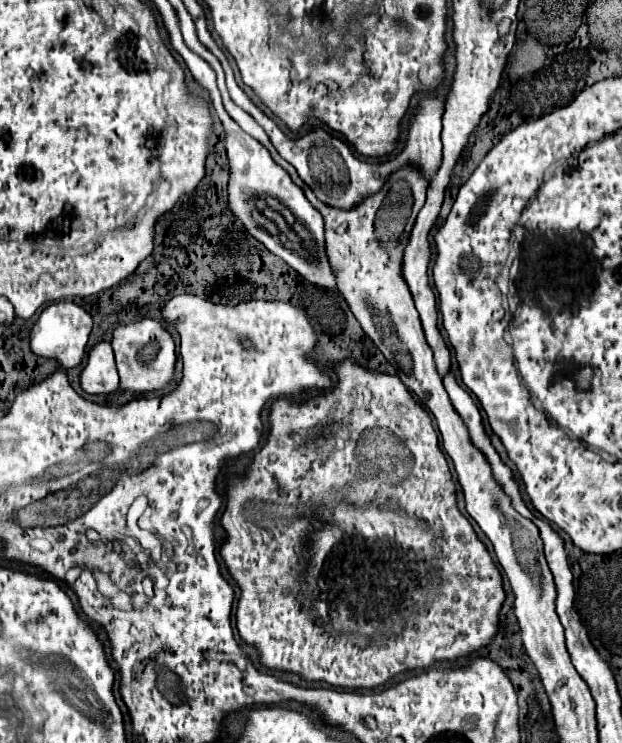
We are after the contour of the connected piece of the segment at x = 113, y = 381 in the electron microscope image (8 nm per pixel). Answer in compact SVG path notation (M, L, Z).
M98 343L88 353L88 365L80 375L82 389L90 395L112 393L118 389L118 371L110 343Z

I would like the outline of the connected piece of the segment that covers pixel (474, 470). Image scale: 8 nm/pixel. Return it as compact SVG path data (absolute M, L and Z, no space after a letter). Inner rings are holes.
M404 167L394 173L380 193L368 197L360 207L350 211L332 209L320 203L316 197L308 199L312 207L316 207L316 211L320 211L324 217L328 263L336 275L338 291L346 299L364 333L382 351L386 361L400 371L396 373L400 381L414 395L418 395L418 399L436 417L438 429L442 433L444 451L454 461L458 481L464 489L466 511L492 541L498 563L502 565L516 593L514 613L522 629L524 649L538 669L540 681L552 705L556 727L596 727L594 699L590 695L588 685L574 669L566 651L564 627L556 615L554 605L556 585L542 553L540 531L530 519L522 517L512 507L508 495L494 479L492 467L488 467L488 459L484 459L484 453L480 453L478 447L474 447L474 443L468 439L468 427L464 427L464 421L460 419L460 415L456 415L456 409L448 399L448 393L436 371L432 349L424 339L424 329L414 307L412 293L408 291L408 285L402 279L400 267L404 247L408 245L408 235L414 227L416 215L426 201L426 179L422 177L422 173L410 173L410 169L412 167ZM414 181L420 183L418 199L412 193L412 189L416 189ZM378 211L382 215L382 221L388 223L386 233L376 231ZM378 321L390 321L390 325L380 325Z

